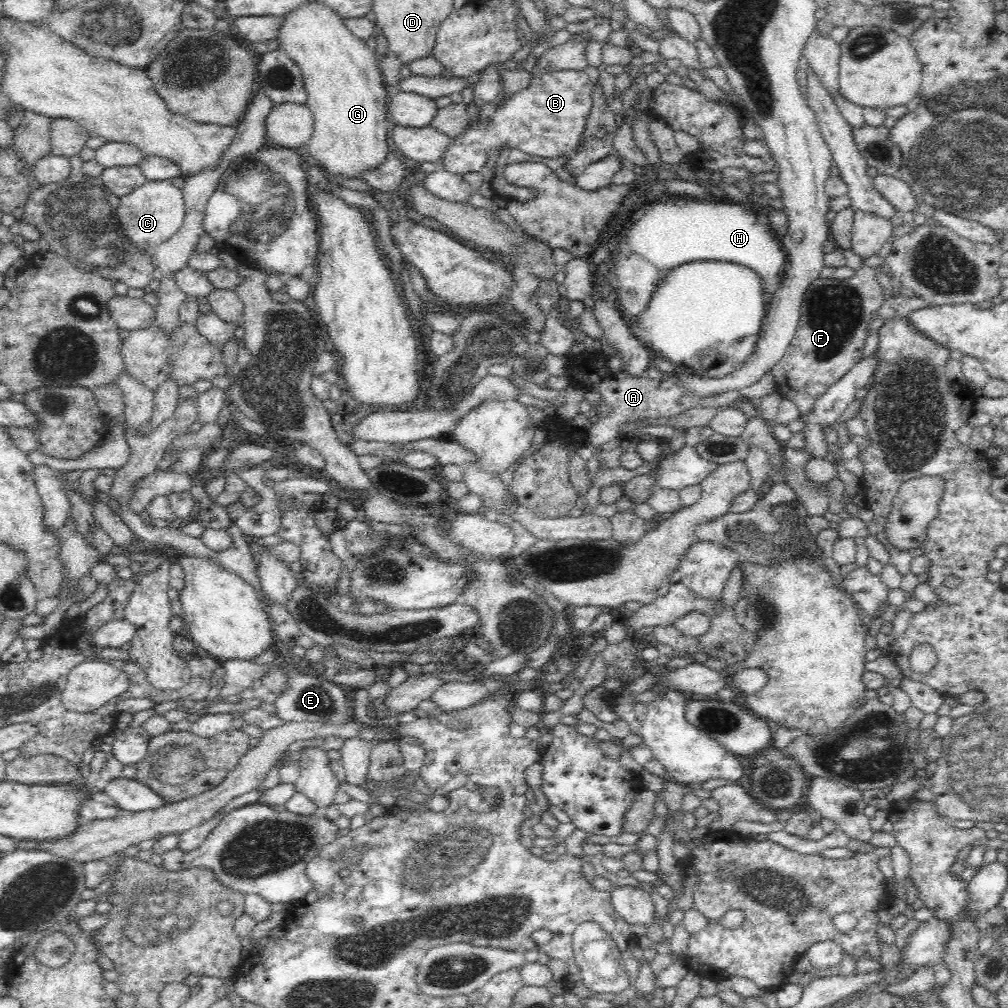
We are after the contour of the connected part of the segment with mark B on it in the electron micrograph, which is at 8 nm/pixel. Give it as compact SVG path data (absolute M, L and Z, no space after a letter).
M535 70L532 72L533 77L530 78L530 84L510 96L509 100L496 109L490 120L480 120L479 118L471 122L467 128L460 133L447 151L441 158L441 165L446 167L448 171L462 174L468 172L480 172L490 153L497 153L502 145L508 147L516 147L522 152L534 156L536 159L553 159L563 154L568 154L570 150L578 150L580 148L580 136L584 132L587 118L590 114L592 106L593 84L588 75L580 70L558 70L558 72L548 72L544 76L537 78Z

